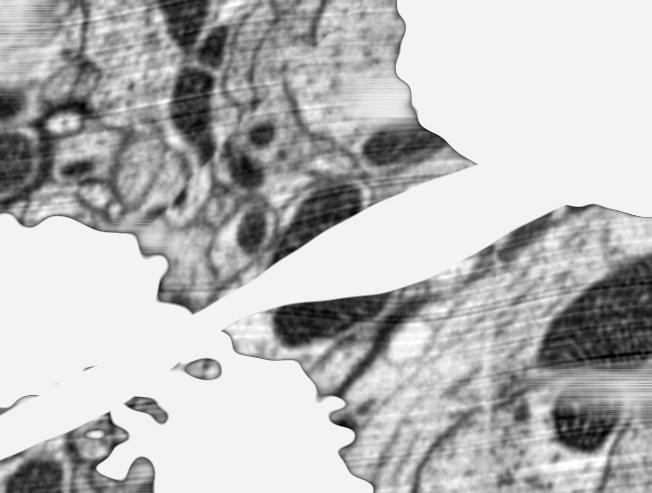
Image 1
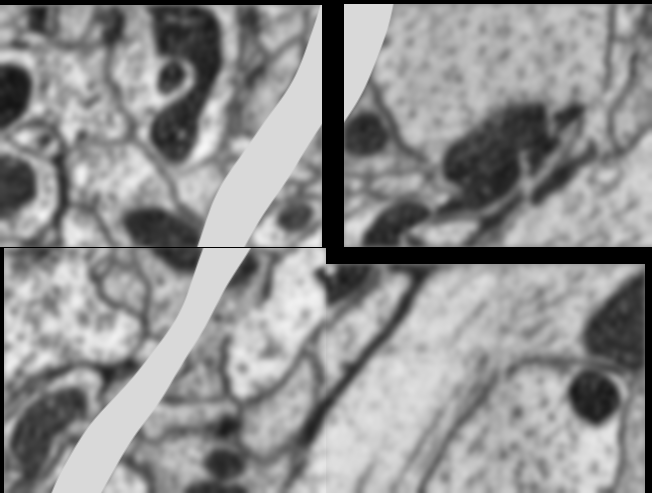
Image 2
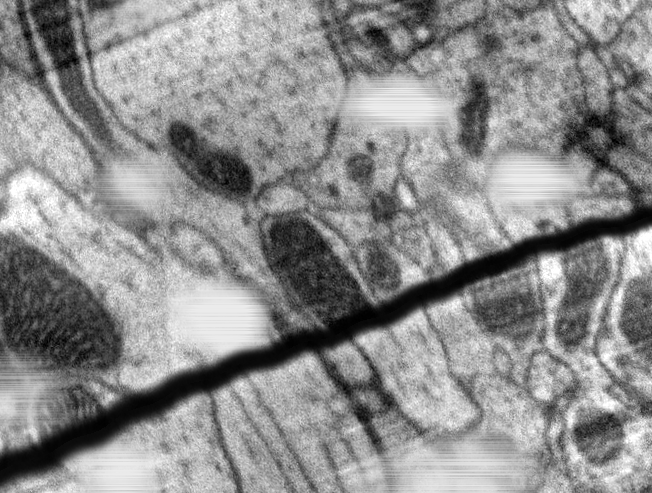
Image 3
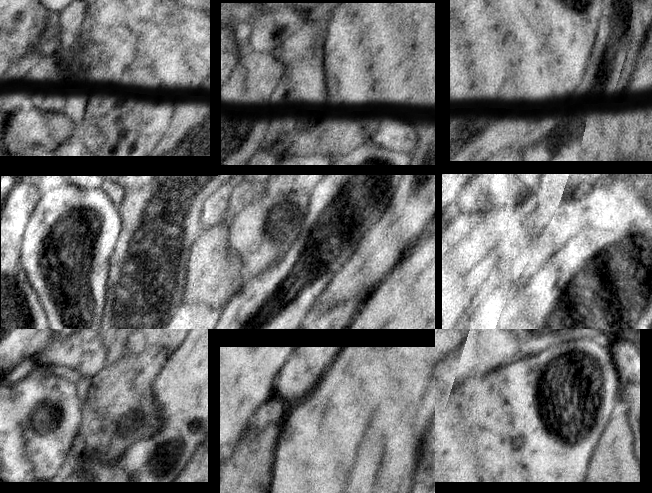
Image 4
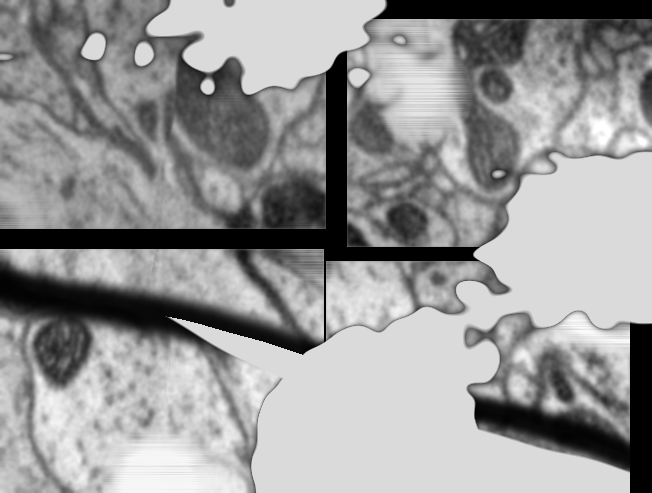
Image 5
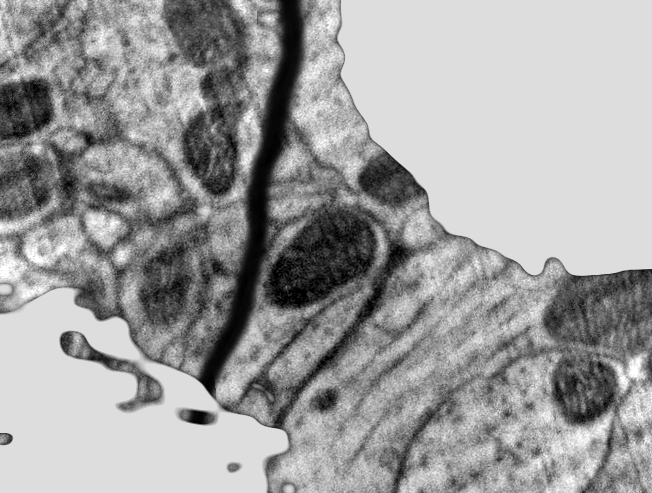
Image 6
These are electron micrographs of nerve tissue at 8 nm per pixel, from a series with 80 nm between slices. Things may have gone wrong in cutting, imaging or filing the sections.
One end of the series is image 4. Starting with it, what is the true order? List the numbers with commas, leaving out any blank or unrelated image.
4, 3, 1, 6, 5, 2

